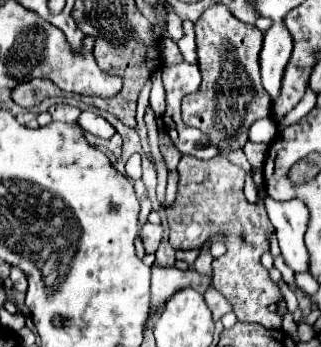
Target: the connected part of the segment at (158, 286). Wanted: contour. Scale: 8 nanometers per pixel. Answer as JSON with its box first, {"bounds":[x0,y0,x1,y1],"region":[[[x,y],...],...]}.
{"bounds":[151,267,211,313],"region":[[[153,267],[151,277],[151,313],[161,313],[165,301],[179,289],[195,287],[205,293],[211,287],[211,275],[199,275],[195,269],[175,269],[175,267]]]}

